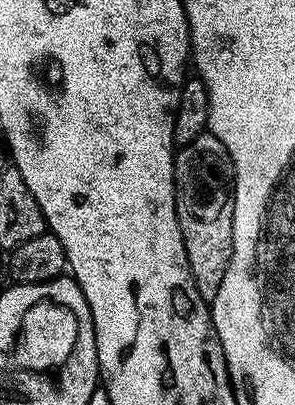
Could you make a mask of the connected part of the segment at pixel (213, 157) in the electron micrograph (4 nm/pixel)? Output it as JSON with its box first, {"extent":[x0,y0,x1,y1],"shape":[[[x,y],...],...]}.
{"extent":[172,130,234,298],"shape":[[[207,130],[199,131],[185,144],[188,145],[181,152],[179,149],[172,161],[176,218],[184,239],[184,252],[188,255],[188,269],[192,272],[196,288],[201,296],[211,298],[216,295],[232,253],[232,190],[234,187],[232,159],[228,156],[226,146],[222,146],[218,137]]]}

